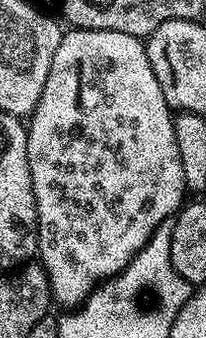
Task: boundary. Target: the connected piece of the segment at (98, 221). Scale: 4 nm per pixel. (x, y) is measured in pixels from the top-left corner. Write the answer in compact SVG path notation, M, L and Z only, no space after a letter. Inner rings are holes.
M69 28L61 36L58 51L54 53L54 63L50 65L50 75L46 75L46 87L42 87L42 99L38 99L38 107L27 122L28 138L26 139L26 155L30 163L30 179L34 187L34 199L38 211L38 250L39 264L44 266L53 302L58 306L75 307L83 303L101 281L126 268L130 259L138 255L138 251L148 242L153 231L169 220L185 204L186 190L182 179L182 159L178 159L178 143L174 139L174 113L168 108L162 95L162 87L158 87L158 79L154 79L154 67L150 67L148 50L145 42L134 35L126 35L122 31L106 31L105 29Z

